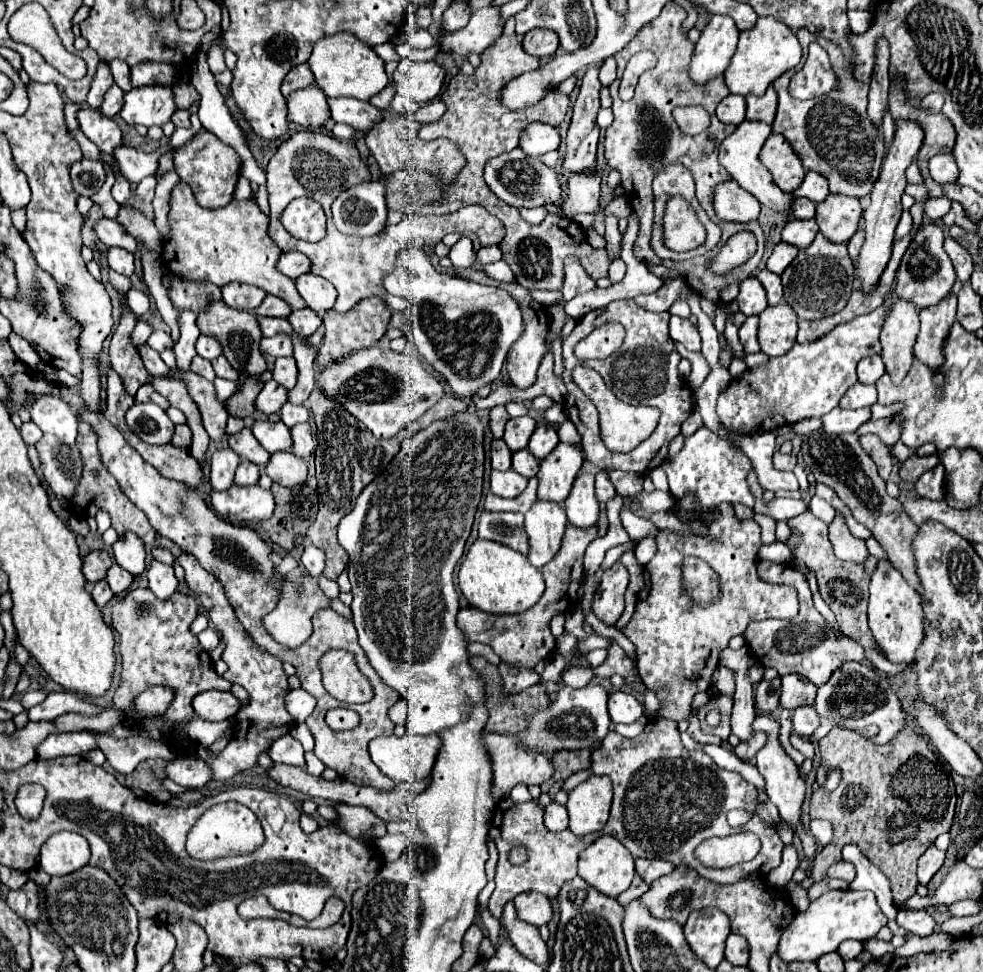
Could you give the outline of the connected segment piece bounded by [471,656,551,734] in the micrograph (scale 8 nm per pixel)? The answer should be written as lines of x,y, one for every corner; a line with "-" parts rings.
471,656
471,666
481,674
481,678
485,680
485,688
487,688
487,708
489,708
489,722
485,726
485,732
497,732
497,734
516,734
526,729
531,714
535,714
537,710
545,710
551,700
547,696
547,690
543,684
535,684
527,690
521,690
517,694
505,694
503,692
503,680
499,674
499,668
489,664
485,658
481,656

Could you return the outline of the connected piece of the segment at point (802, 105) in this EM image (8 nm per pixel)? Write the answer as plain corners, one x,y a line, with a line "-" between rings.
799,30
797,40
799,40
803,52
800,63
785,72
783,78
773,82
773,88
779,94
779,108
777,108
777,116
773,120
773,132
785,136
785,140
791,144
791,148
803,162
805,170
819,172
829,180
831,194
863,198
871,192
875,180
879,178
881,162
885,156
883,132
867,116
869,84
861,84
853,78
853,72
851,68
847,68
842,51
838,47
832,46
834,52
829,54
830,62
839,76
839,90
831,92
829,96
803,100
803,102
791,98
787,88
789,88
791,76
803,67
807,59
807,46
814,41
823,41
823,39
813,36
809,30

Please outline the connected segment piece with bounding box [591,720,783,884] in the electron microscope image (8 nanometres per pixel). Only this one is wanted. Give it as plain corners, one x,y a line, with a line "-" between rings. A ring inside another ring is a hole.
649,720
645,730
633,740
623,738
617,732
611,732
601,742
601,748
593,750
591,760
593,760
593,766
591,766
593,774
603,774
603,776
611,778
613,790
615,790
611,816
609,816
607,826
601,830
601,834
617,838
635,858
661,858
661,860
673,862
675,866
687,864
687,866
695,868
705,880
709,880
713,884
735,884
743,878
765,878
773,868
777,868
781,864
783,842
777,834
777,828
773,828
771,824
761,822
761,820
749,820
745,824
745,828
741,828
741,830
749,830
749,832
757,834
761,844
763,844
763,854
757,854
751,862
745,862
737,868
715,870
715,868
703,866
695,858
695,848
703,842
703,838
725,836
725,834
737,832
735,828
731,828
727,824
727,812
729,810
745,808
745,810
755,812
755,808
757,808
757,788
753,784
745,782
741,778
741,774
717,768
717,764
707,754
685,750
685,746
679,738
677,722
673,722
673,720

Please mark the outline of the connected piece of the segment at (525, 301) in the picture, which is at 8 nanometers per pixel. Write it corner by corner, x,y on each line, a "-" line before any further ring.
503,284
503,290
507,290
515,302
519,304
521,308
521,314
523,314
523,324
525,324
525,330
523,334
515,340
515,344
511,346
509,354
507,354
507,372
509,372
509,378
511,382
517,386
517,388
529,388
535,384
535,378
537,378
537,368
545,356
545,332
547,332
547,308
539,302
535,302
529,292
519,286
519,284

